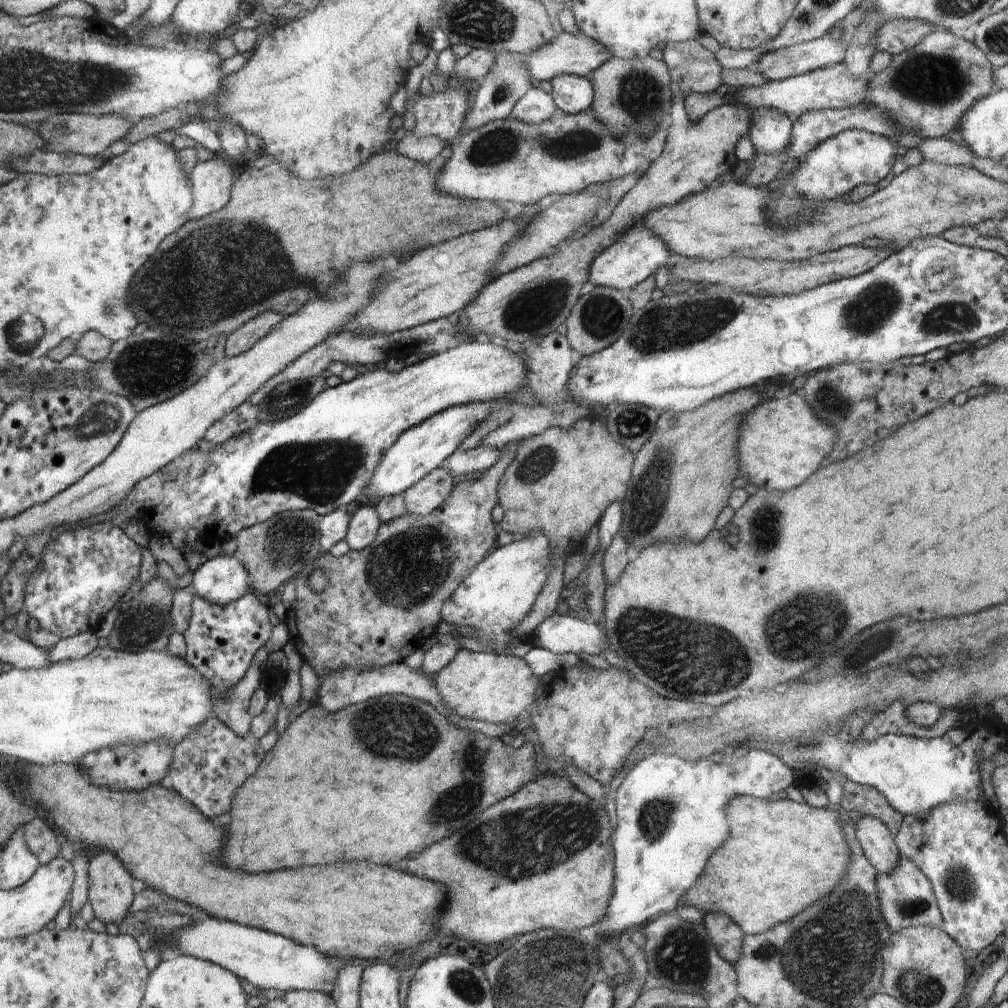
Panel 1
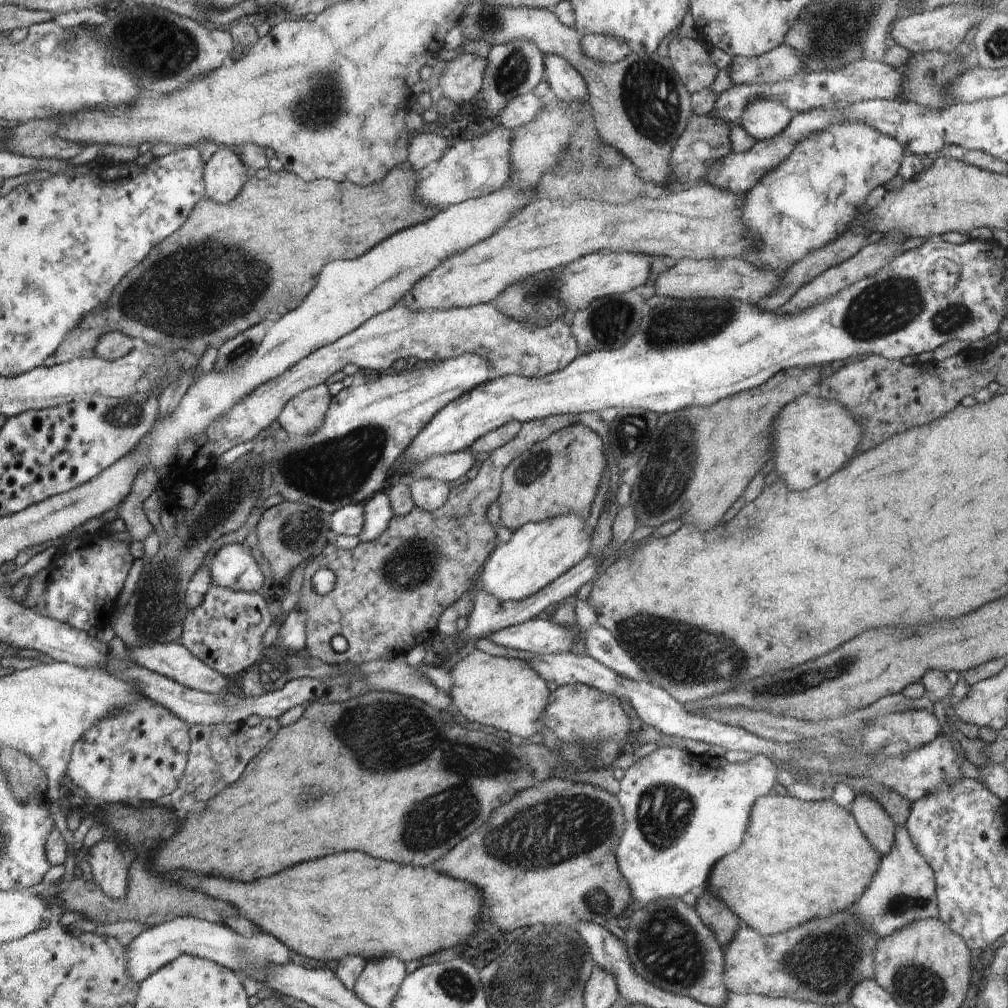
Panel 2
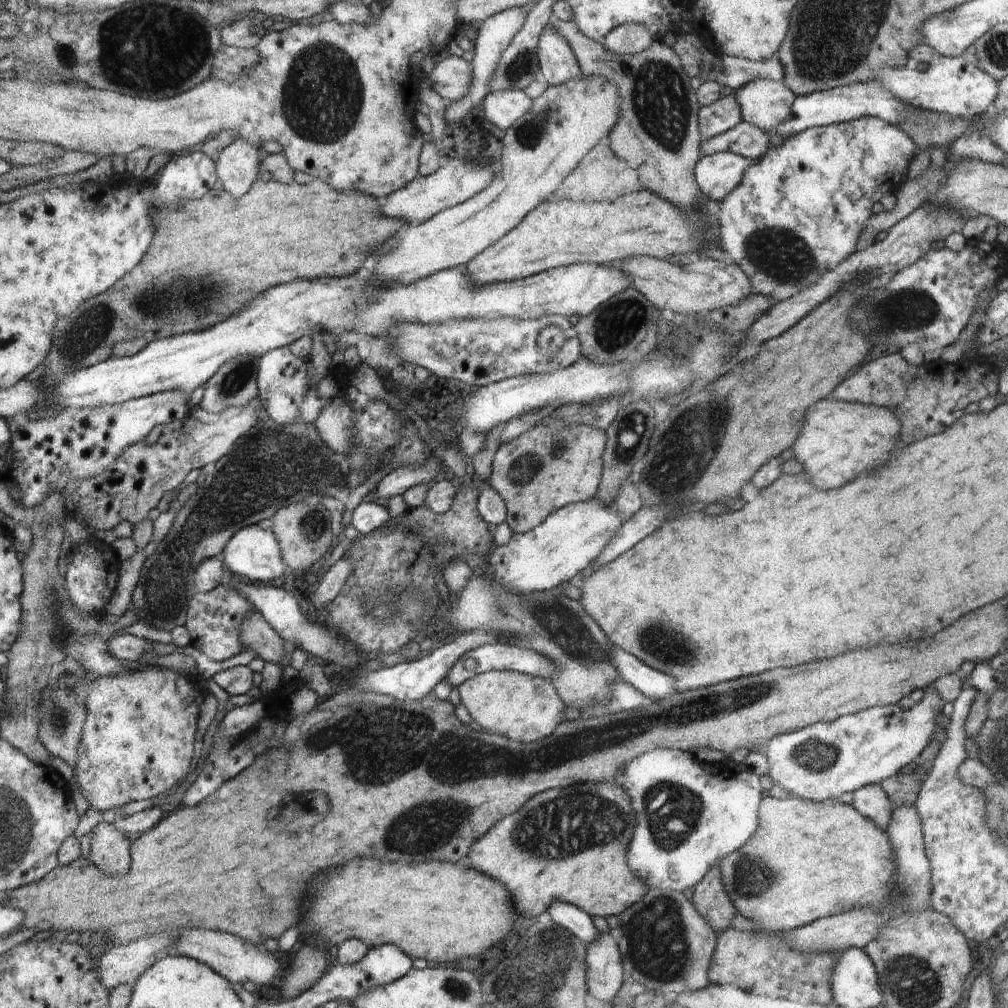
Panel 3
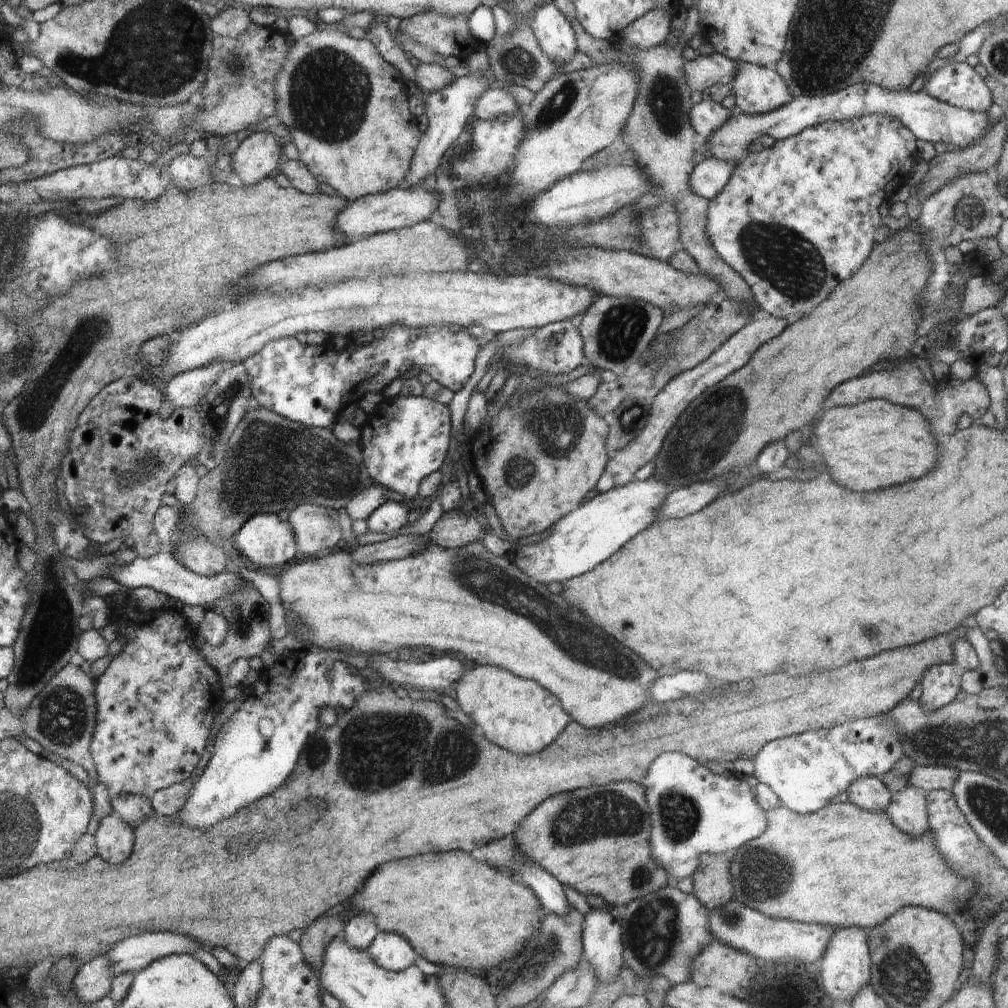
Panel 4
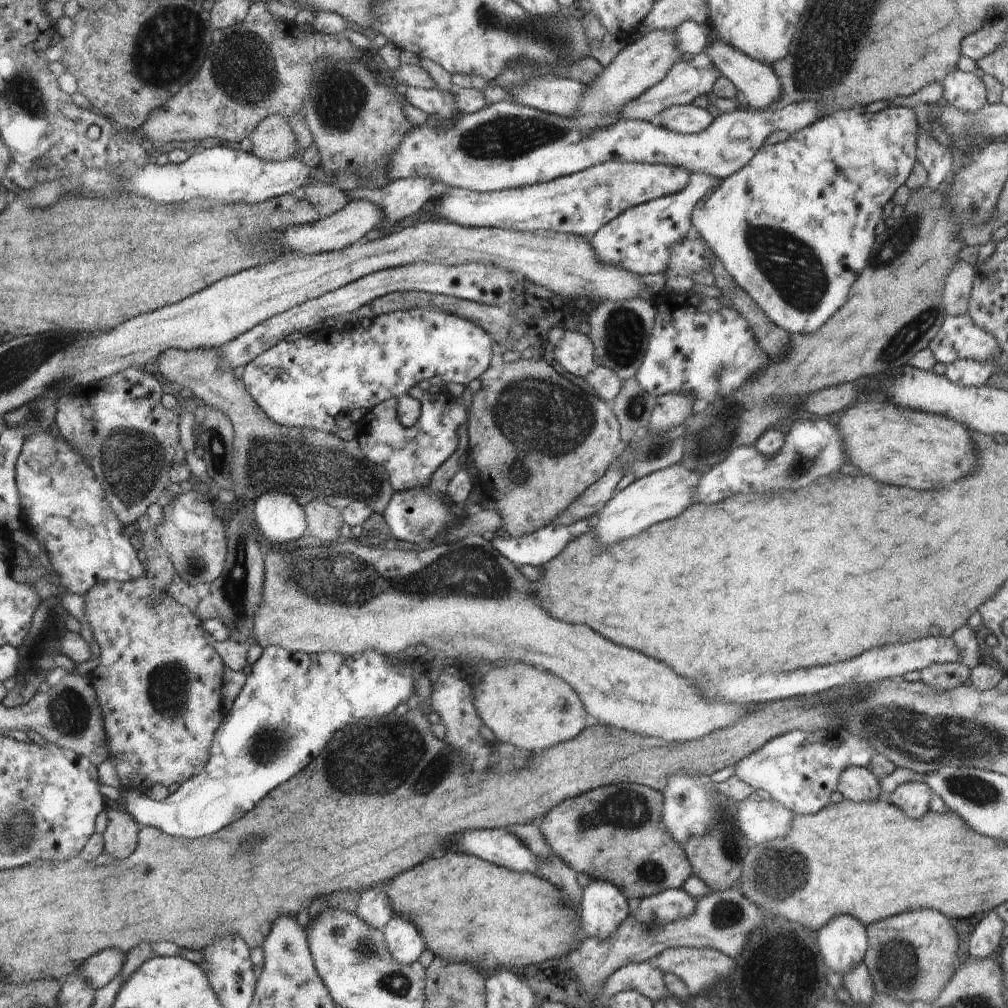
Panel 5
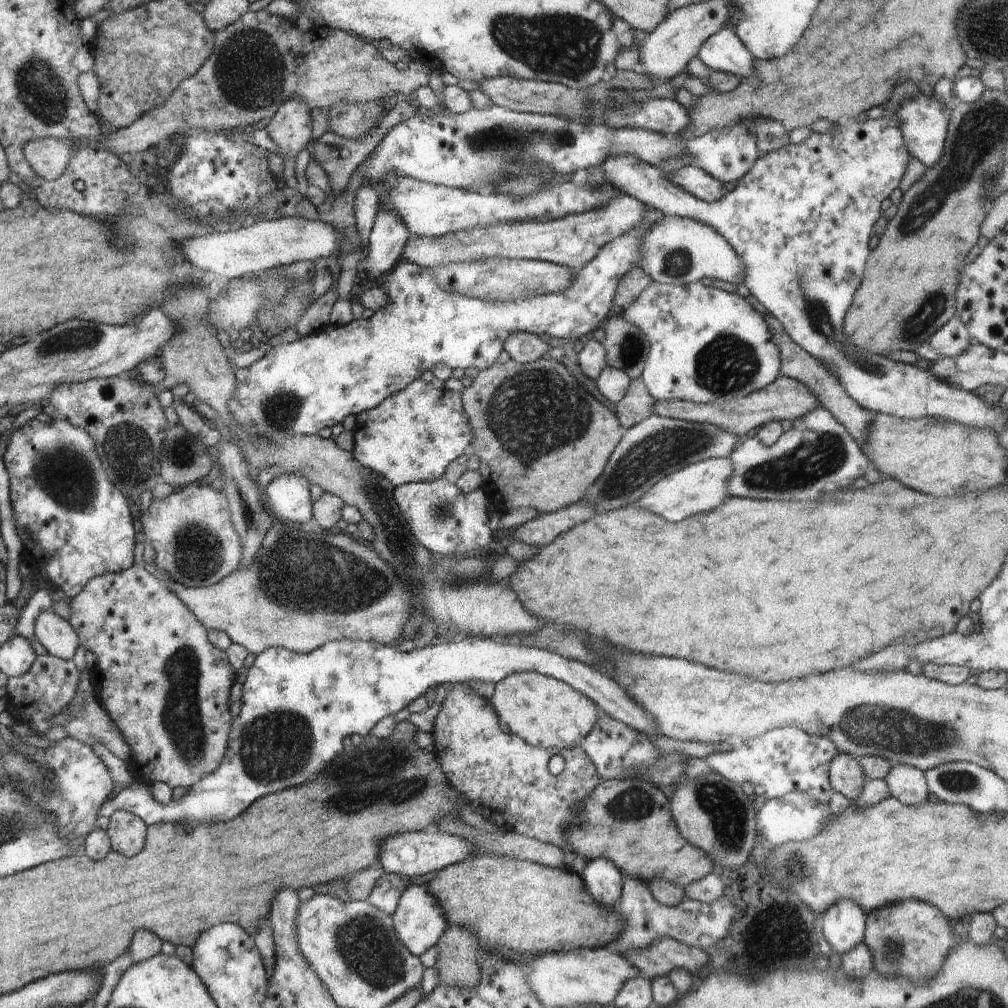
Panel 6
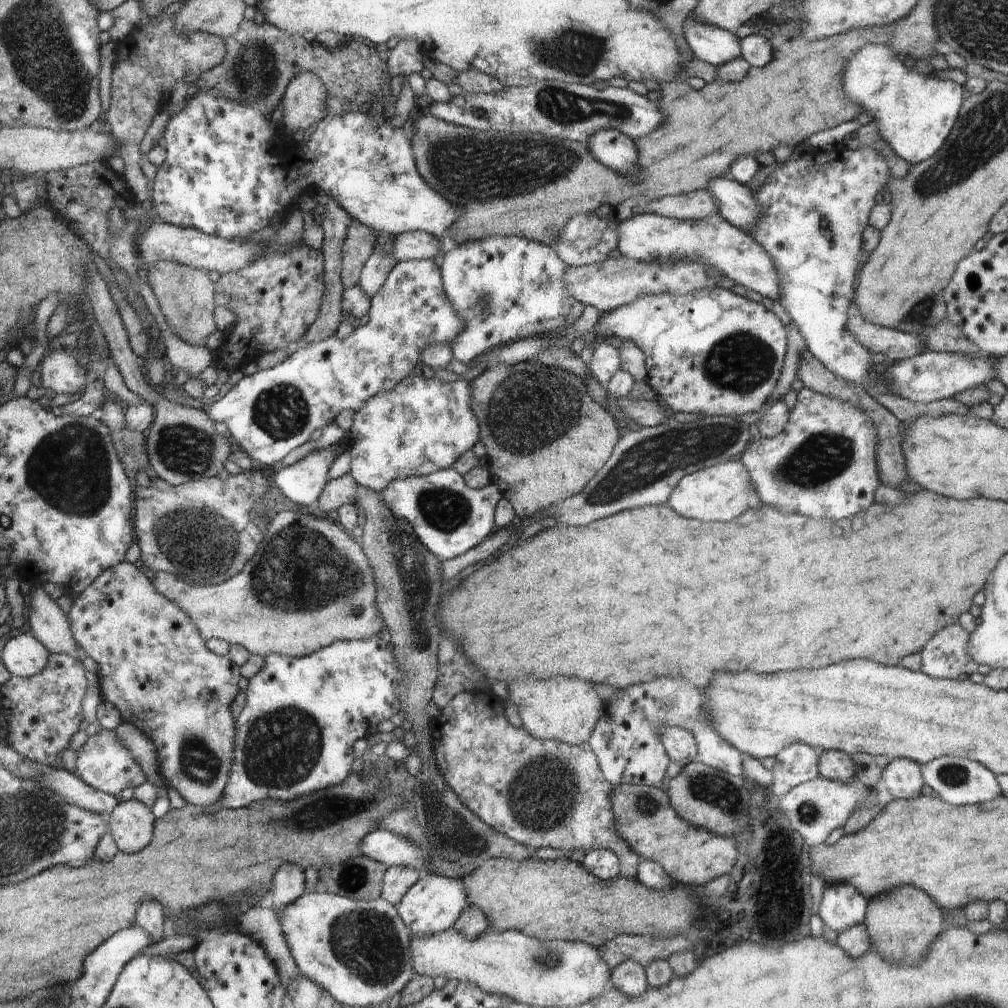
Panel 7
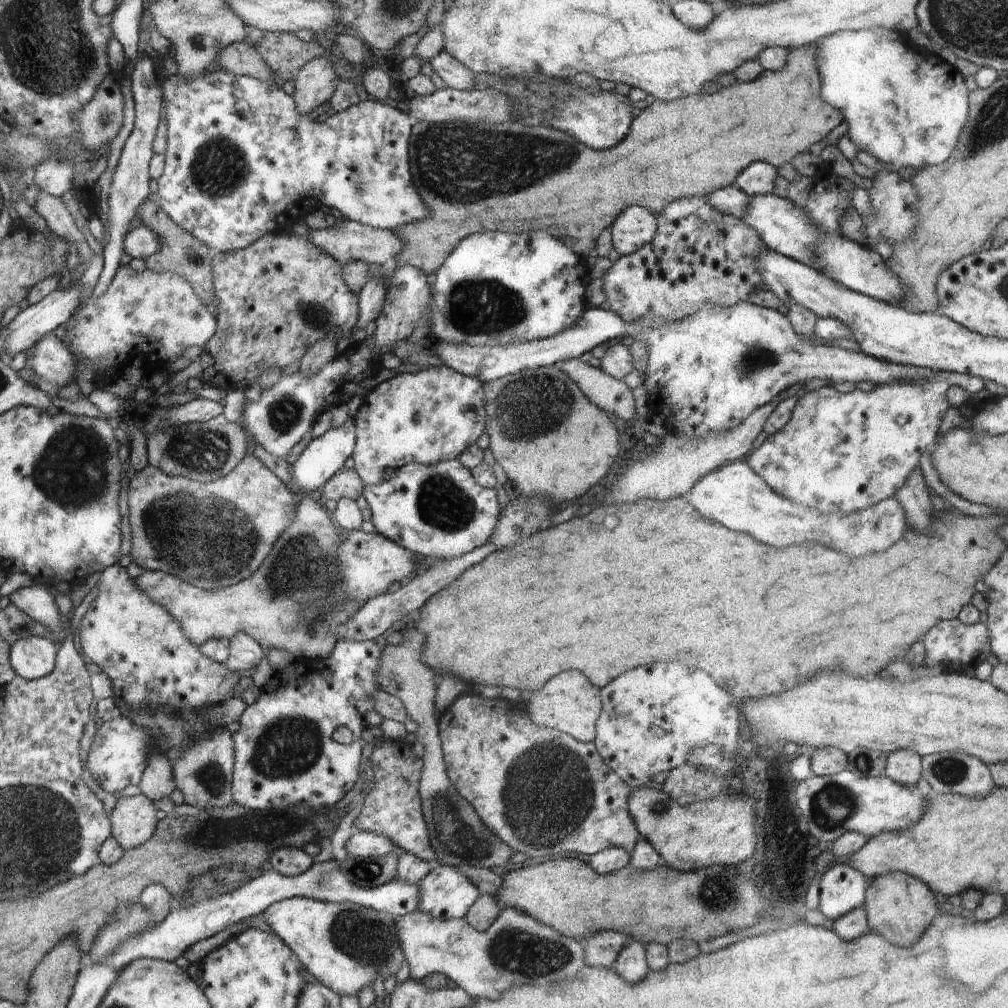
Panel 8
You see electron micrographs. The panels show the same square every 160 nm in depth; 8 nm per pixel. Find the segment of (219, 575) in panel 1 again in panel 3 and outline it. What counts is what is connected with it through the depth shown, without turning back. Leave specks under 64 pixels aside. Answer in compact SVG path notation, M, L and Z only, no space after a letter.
M250 525L238 531L222 552L221 559L227 572L238 574L251 583L268 582L270 578L280 577L286 572L286 560L283 560L282 548L277 536L271 529L262 529L259 525Z

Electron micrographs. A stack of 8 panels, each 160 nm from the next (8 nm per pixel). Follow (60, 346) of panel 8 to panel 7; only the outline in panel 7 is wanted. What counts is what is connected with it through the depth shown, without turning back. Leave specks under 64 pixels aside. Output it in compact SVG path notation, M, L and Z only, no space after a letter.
M60 350L48 352L38 366L41 371L41 385L54 390L57 395L82 394L87 385L80 363L74 352Z

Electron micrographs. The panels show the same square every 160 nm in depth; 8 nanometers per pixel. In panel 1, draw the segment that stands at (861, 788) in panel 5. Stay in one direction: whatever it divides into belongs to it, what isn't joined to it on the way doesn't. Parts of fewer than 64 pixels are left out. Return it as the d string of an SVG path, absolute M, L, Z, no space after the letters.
M861 817L853 825L866 858L872 863L878 874L887 873L896 868L899 858L895 837L890 829L876 817Z

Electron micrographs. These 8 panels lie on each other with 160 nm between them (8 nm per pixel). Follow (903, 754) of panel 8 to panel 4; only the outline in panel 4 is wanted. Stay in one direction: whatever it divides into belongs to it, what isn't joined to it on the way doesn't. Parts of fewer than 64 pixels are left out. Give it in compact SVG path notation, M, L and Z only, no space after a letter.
M910 784L892 793L885 811L892 822L910 836L919 837L929 828L926 794Z

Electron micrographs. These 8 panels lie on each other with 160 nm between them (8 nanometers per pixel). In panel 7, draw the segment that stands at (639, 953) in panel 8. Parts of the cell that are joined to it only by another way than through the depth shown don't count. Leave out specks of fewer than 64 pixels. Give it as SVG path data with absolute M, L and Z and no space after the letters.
M627 960L611 970L610 987L626 996L637 997L647 989L649 982L645 968L635 960Z

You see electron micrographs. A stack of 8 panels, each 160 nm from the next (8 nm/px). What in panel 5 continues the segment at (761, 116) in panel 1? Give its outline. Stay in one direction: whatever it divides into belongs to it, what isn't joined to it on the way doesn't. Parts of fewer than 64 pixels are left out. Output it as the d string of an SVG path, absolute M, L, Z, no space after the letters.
M722 40L712 42L710 46L707 46L705 52L720 70L720 75L728 78L734 84L736 88L735 99L746 109L762 111L776 105L780 94L782 94L782 86L780 86L780 80L778 80L778 76L774 74L774 70L772 70L770 65L764 65L758 60L752 60L750 56L746 56L740 50L728 46Z

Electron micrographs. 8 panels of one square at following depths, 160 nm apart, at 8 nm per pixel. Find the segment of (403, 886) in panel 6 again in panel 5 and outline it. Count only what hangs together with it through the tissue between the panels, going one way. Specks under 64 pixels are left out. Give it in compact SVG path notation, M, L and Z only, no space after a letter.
M382 883L360 894L355 913L368 924L368 928L383 930L392 919L392 900L388 898L386 888L386 883Z

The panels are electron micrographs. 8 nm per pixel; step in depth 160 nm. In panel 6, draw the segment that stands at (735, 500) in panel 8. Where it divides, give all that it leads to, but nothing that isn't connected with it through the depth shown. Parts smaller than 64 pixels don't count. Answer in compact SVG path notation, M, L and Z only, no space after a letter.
M729 457L706 459L665 476L632 505L646 507L648 511L664 516L670 522L680 522L688 516L710 512L732 497L728 490L732 475L733 464Z

